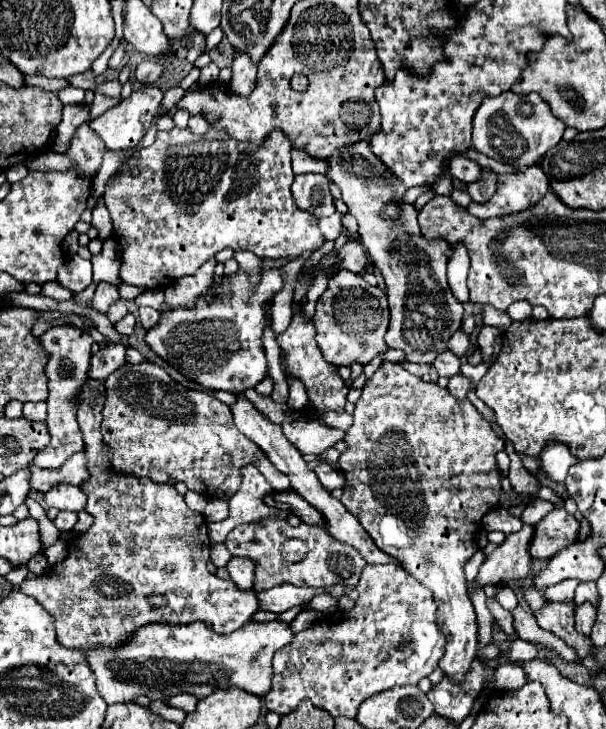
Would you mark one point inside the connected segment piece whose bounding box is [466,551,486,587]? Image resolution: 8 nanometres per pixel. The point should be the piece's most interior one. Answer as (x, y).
(473, 565)

